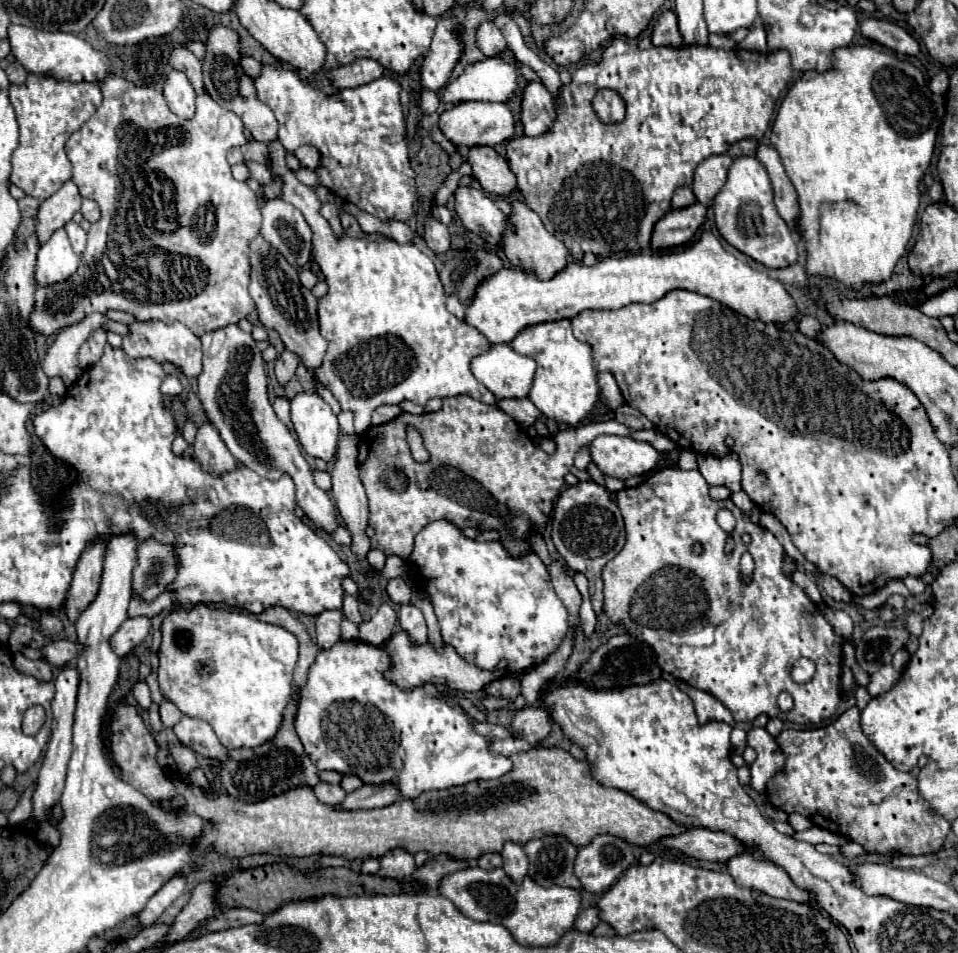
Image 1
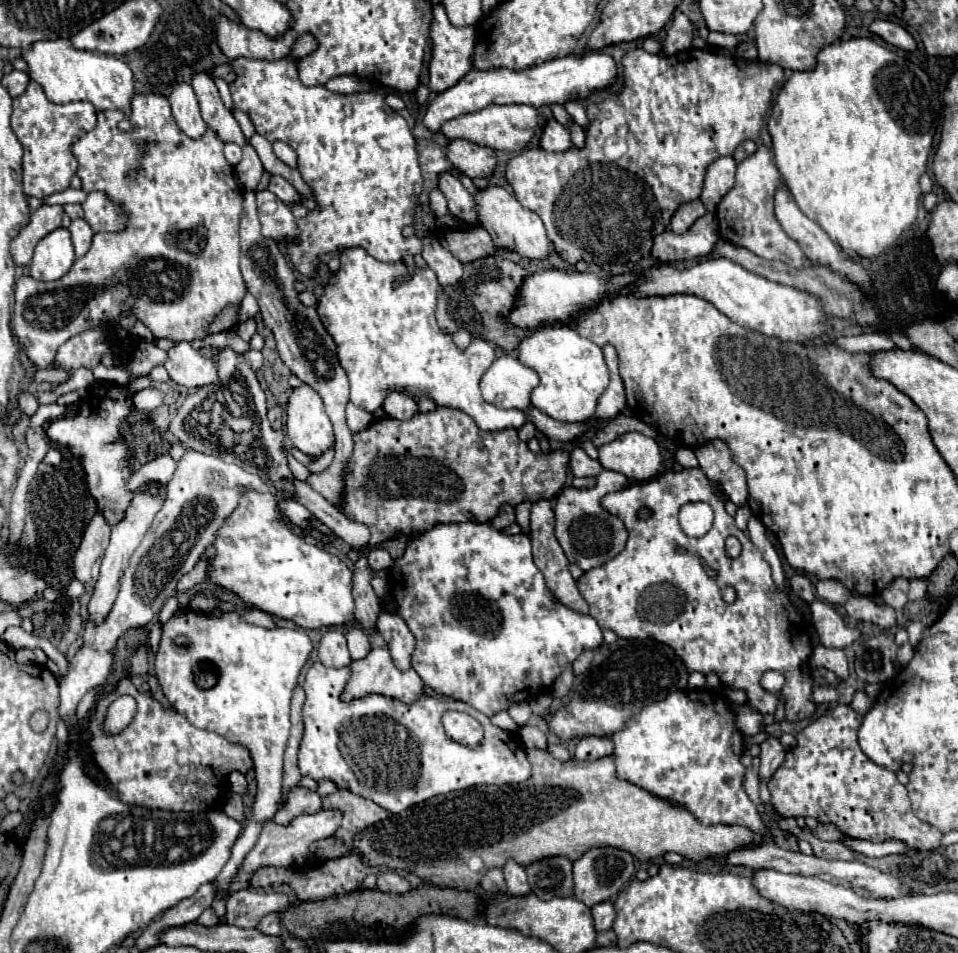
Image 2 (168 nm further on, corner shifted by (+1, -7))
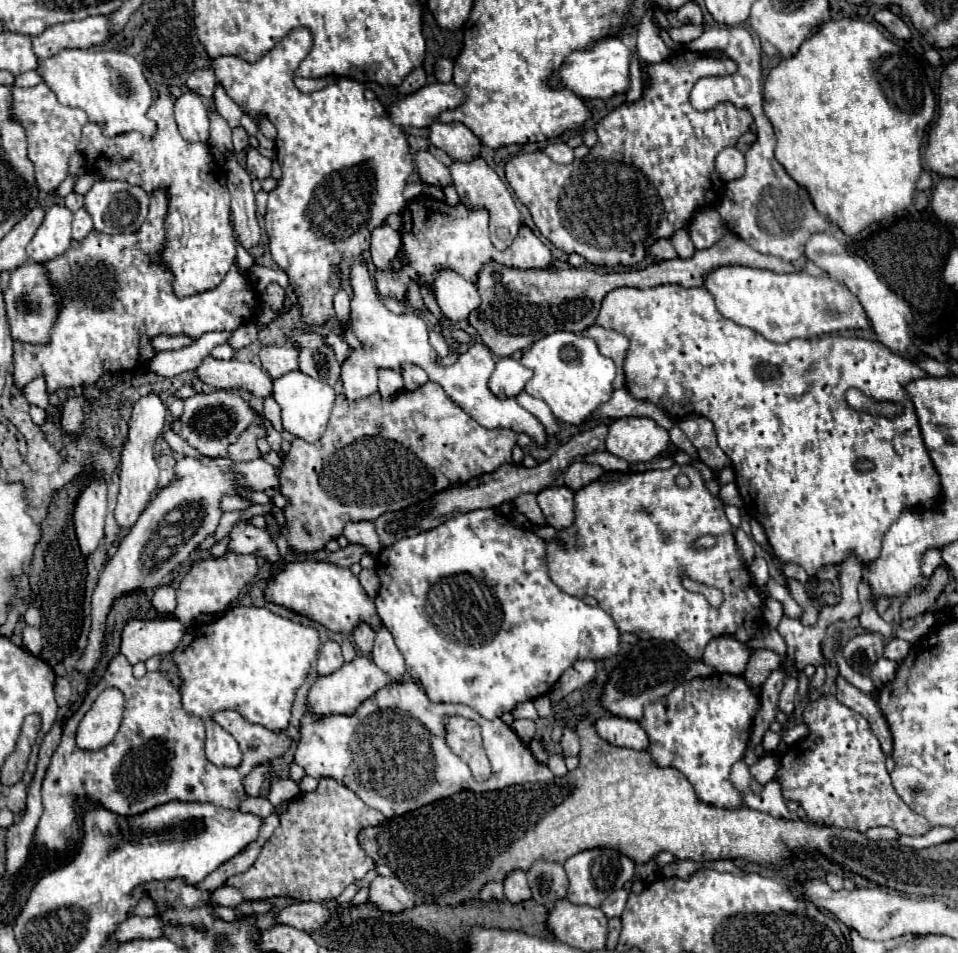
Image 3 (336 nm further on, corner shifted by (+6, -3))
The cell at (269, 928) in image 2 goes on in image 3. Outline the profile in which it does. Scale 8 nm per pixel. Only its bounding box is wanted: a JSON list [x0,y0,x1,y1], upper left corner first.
[277,903,331,933]

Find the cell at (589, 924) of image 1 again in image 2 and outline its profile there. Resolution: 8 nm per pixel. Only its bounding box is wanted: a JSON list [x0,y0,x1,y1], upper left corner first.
[592,901,614,931]

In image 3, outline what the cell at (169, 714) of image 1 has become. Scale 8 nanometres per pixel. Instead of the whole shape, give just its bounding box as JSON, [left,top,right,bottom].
[121,619,185,665]

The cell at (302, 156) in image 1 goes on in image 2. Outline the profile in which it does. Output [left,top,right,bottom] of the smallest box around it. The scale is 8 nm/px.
[274,143,298,169]

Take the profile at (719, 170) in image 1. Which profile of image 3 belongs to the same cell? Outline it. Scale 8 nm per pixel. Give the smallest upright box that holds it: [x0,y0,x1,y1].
[715,147,745,181]

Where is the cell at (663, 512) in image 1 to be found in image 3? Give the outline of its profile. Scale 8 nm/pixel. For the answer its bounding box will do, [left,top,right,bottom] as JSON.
[547,465,763,659]

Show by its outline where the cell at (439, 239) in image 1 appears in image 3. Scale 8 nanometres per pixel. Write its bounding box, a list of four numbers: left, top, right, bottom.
[433,269,481,321]

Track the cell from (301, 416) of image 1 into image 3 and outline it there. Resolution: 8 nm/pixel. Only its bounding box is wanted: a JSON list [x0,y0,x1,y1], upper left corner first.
[273,369,335,443]

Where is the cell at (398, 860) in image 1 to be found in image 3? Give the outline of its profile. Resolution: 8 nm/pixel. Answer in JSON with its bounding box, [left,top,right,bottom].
[369,877,415,913]

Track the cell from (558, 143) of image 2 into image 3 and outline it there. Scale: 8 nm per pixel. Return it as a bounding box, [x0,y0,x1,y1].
[545,143,573,163]

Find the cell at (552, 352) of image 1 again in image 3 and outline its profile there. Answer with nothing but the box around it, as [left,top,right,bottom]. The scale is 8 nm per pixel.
[521,331,615,425]

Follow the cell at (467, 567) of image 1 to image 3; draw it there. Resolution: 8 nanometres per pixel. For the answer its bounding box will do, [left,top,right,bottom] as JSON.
[375,509,621,719]

